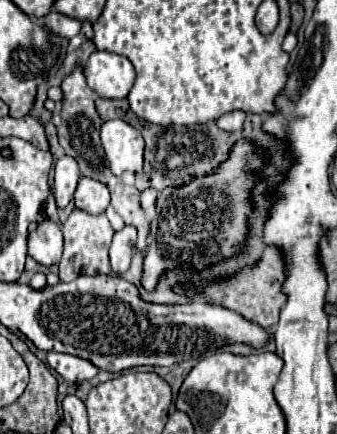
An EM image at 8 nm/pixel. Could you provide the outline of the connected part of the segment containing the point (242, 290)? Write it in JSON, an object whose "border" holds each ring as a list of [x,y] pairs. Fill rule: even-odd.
{"border":[[[268,246],[264,250],[264,256],[258,262],[258,266],[240,272],[232,280],[224,280],[224,282],[214,284],[212,288],[206,290],[206,298],[214,304],[222,304],[222,306],[242,314],[244,318],[248,318],[252,322],[258,322],[264,328],[270,328],[278,322],[278,314],[288,298],[282,290],[284,280],[286,280],[286,268],[288,268],[288,262],[286,262],[286,256],[282,254],[282,250],[276,246]]]}

